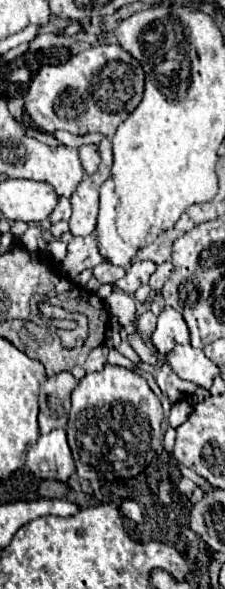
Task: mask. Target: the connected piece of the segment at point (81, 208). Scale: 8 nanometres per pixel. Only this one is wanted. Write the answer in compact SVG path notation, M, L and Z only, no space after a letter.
M103 139L99 143L99 153L101 153L101 165L99 165L97 173L83 179L71 197L73 215L69 219L69 225L71 225L71 233L75 237L83 237L83 235L93 233L95 225L97 225L99 187L101 187L101 183L107 181L111 165L113 165L113 153L111 153L109 139Z

